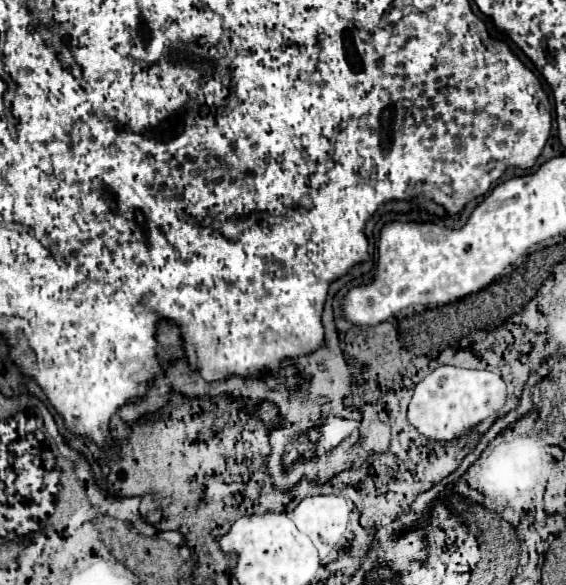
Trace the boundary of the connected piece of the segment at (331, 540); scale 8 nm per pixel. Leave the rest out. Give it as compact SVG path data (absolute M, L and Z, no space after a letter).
M309 496L293 510L293 522L311 538L319 556L327 558L345 536L349 508L343 496Z

